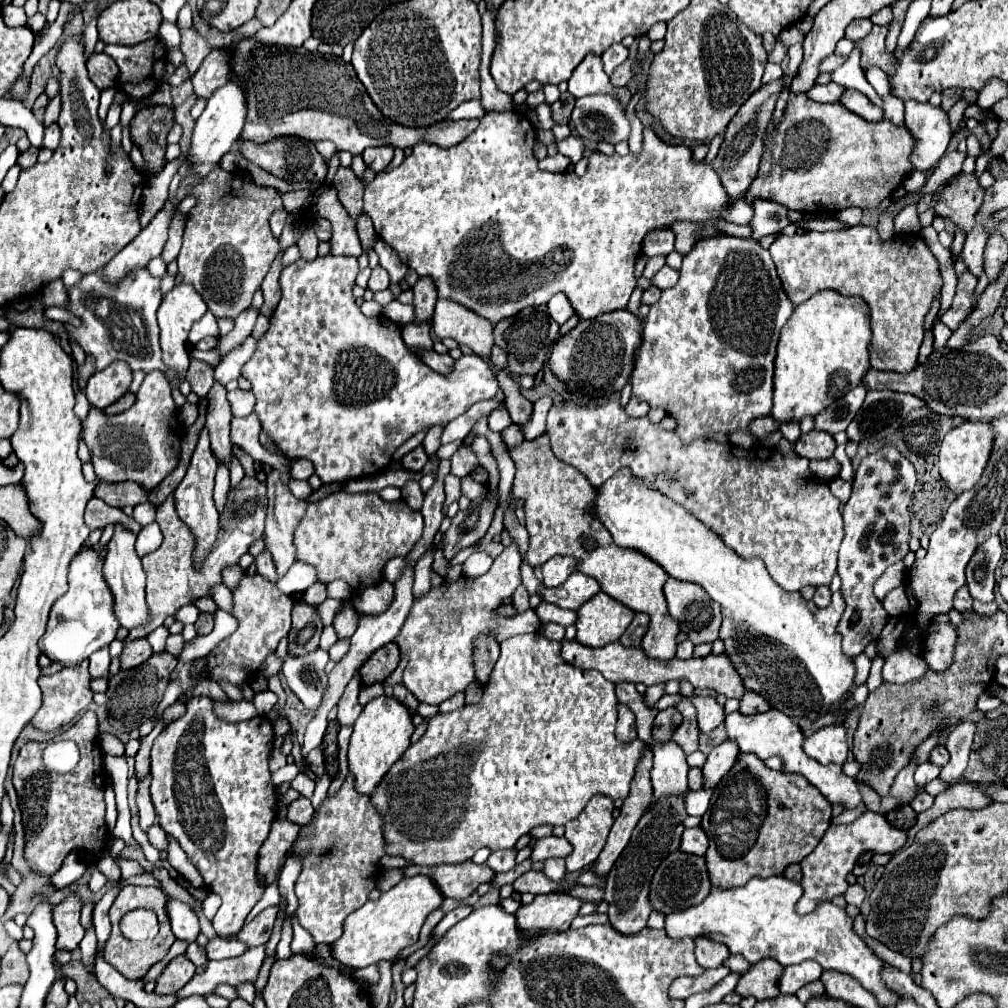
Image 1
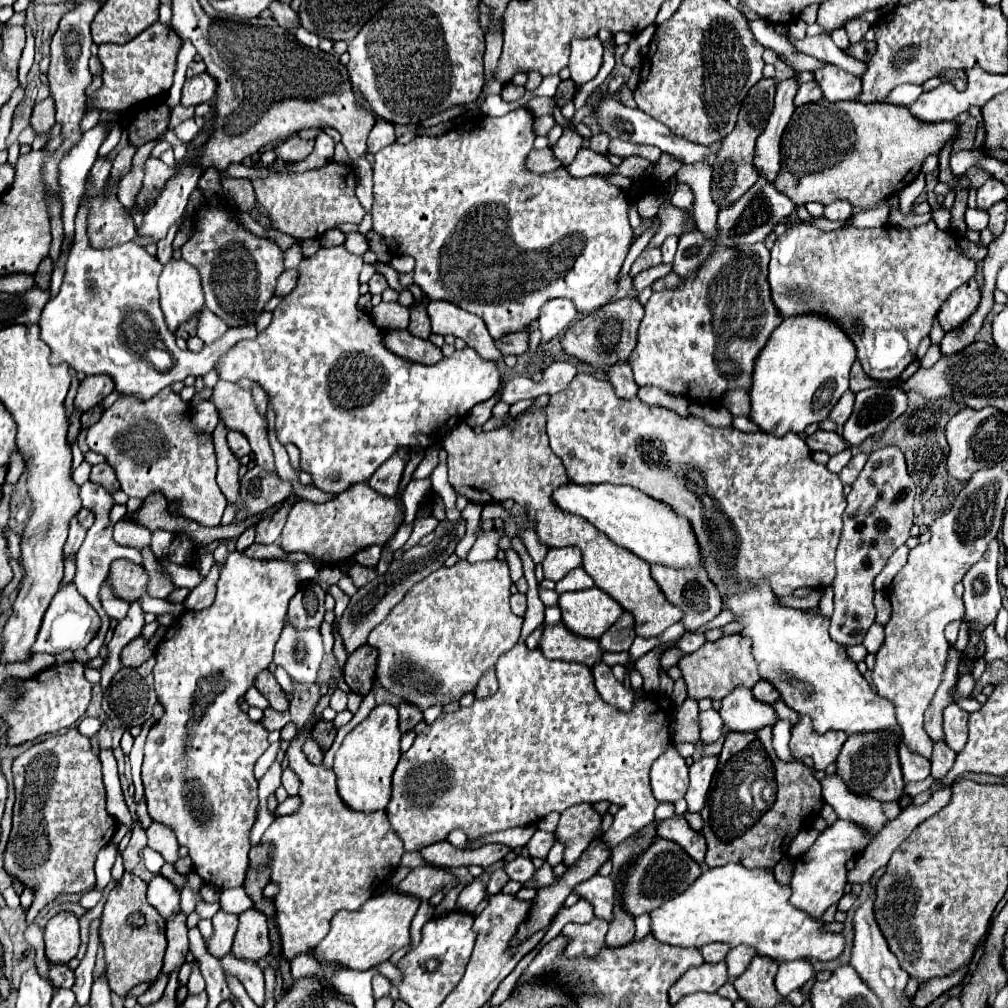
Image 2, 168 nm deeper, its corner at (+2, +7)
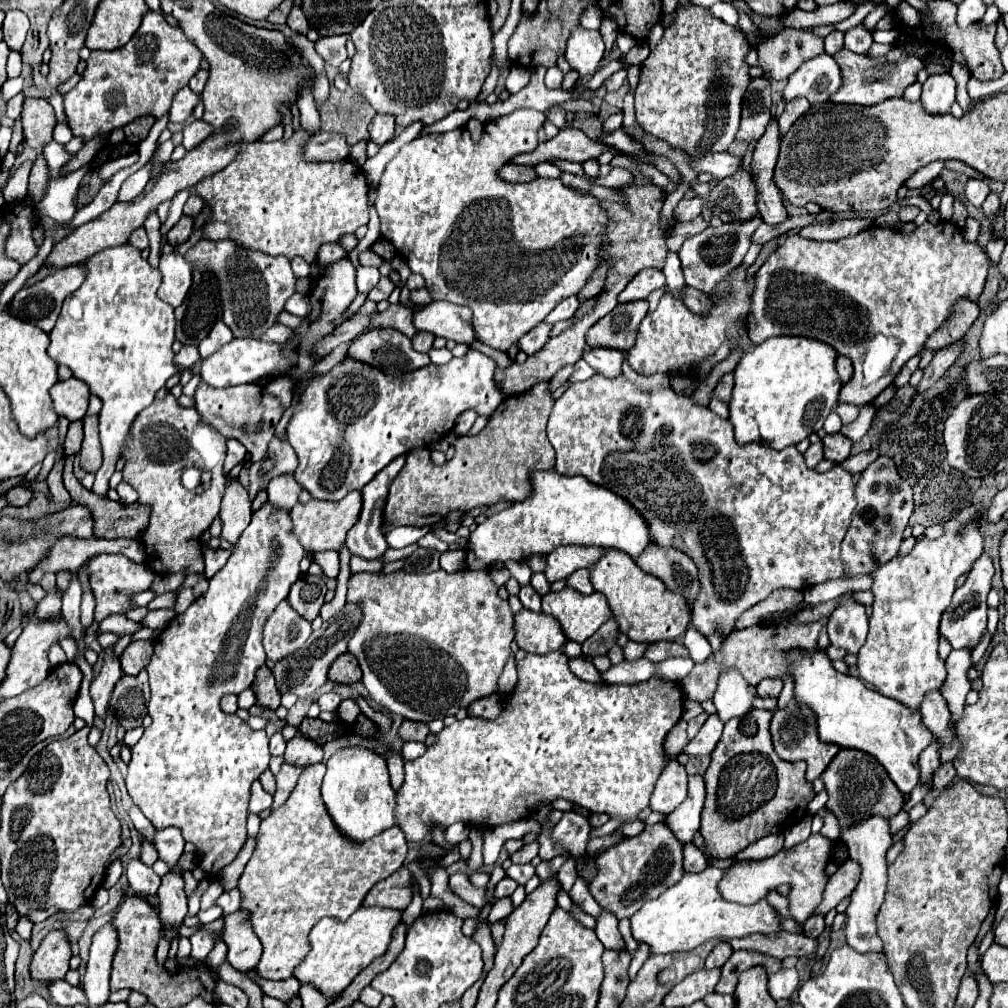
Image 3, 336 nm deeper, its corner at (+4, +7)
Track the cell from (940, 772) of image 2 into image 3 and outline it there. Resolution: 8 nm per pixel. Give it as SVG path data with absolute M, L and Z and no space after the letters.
M942 764L942 766L938 768L938 772L934 774L934 788L944 790L944 788L948 788L948 786L954 782L954 778L956 778L954 766L952 766L952 764Z

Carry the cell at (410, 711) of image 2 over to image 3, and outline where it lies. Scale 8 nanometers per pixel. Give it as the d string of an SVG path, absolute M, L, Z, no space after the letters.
M404 720L400 730L398 730L402 740L416 740L416 742L424 742L426 736L430 734L428 724L426 722L412 722L412 720Z

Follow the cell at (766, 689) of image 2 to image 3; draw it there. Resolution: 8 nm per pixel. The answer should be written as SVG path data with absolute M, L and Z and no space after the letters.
M766 678L756 686L756 690L758 690L758 696L762 696L762 698L766 698L766 696L778 698L778 694L782 690L782 680L780 678Z

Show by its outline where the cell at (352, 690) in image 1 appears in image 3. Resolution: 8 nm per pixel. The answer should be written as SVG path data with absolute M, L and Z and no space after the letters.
M328 692L328 694L322 694L322 696L318 698L320 710L336 710L336 708L340 706L340 702L342 702L342 698L340 698L340 694L336 694L336 692Z

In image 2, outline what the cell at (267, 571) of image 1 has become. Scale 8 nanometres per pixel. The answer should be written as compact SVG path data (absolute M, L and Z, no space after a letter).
M284 504L276 510L274 516L262 520L258 526L256 526L256 544L274 544L282 532L282 526L286 522L286 516L288 516L288 510L290 506Z

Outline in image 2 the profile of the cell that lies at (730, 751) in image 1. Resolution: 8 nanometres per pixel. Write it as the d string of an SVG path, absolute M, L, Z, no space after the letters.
M704 756L700 762L694 762L690 766L690 788L686 792L686 802L690 812L702 810L712 776L716 772L716 760L718 756Z

